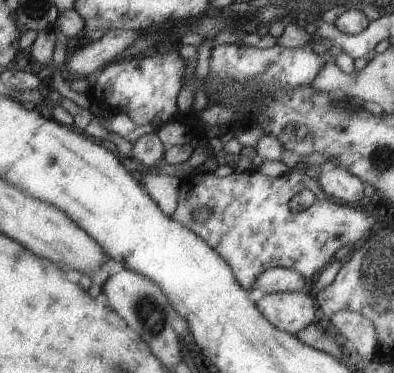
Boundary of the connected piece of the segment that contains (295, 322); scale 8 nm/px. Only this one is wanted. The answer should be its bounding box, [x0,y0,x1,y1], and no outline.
[256,291,316,336]

